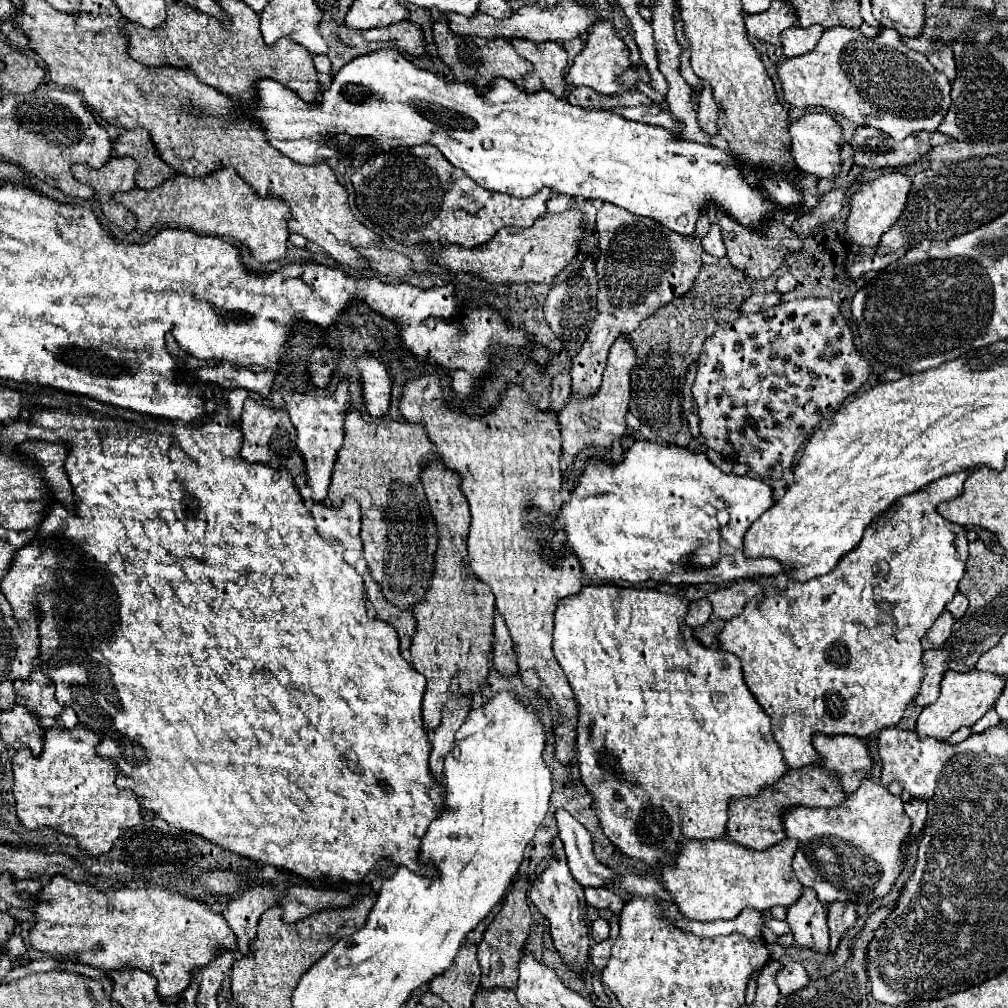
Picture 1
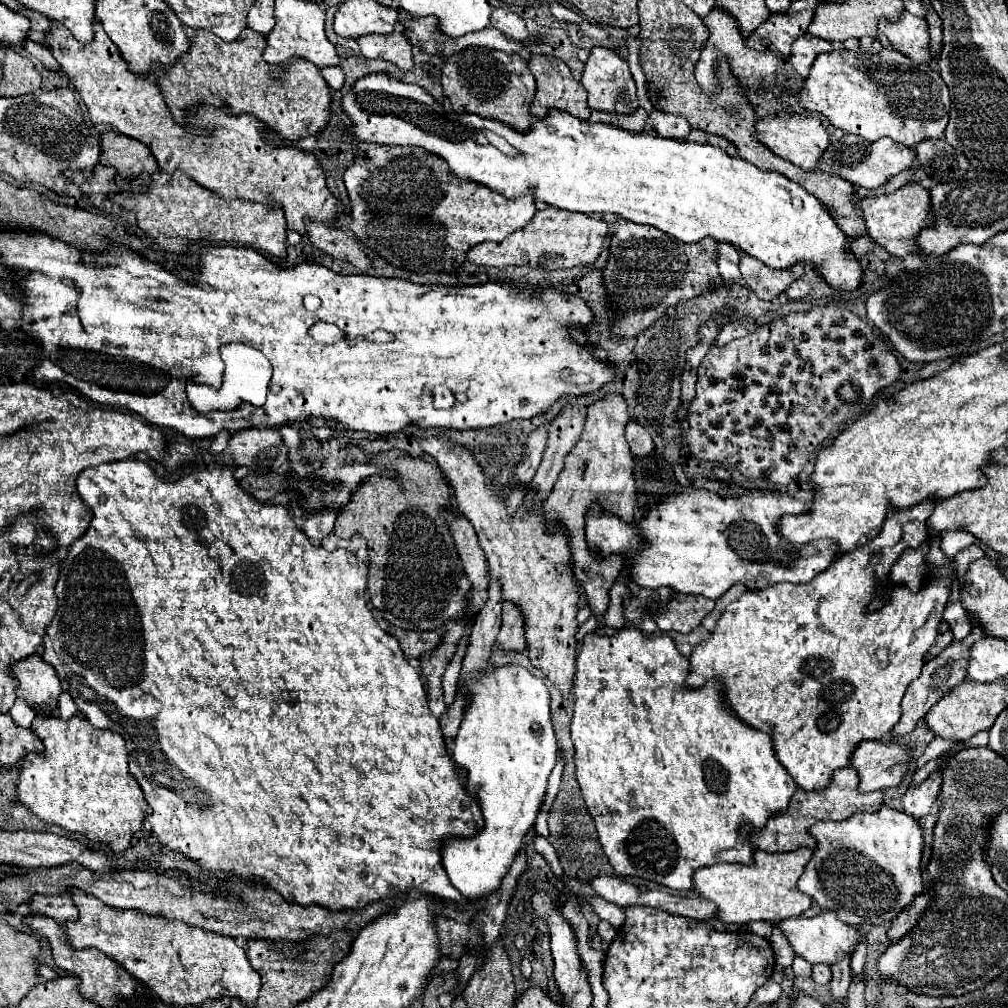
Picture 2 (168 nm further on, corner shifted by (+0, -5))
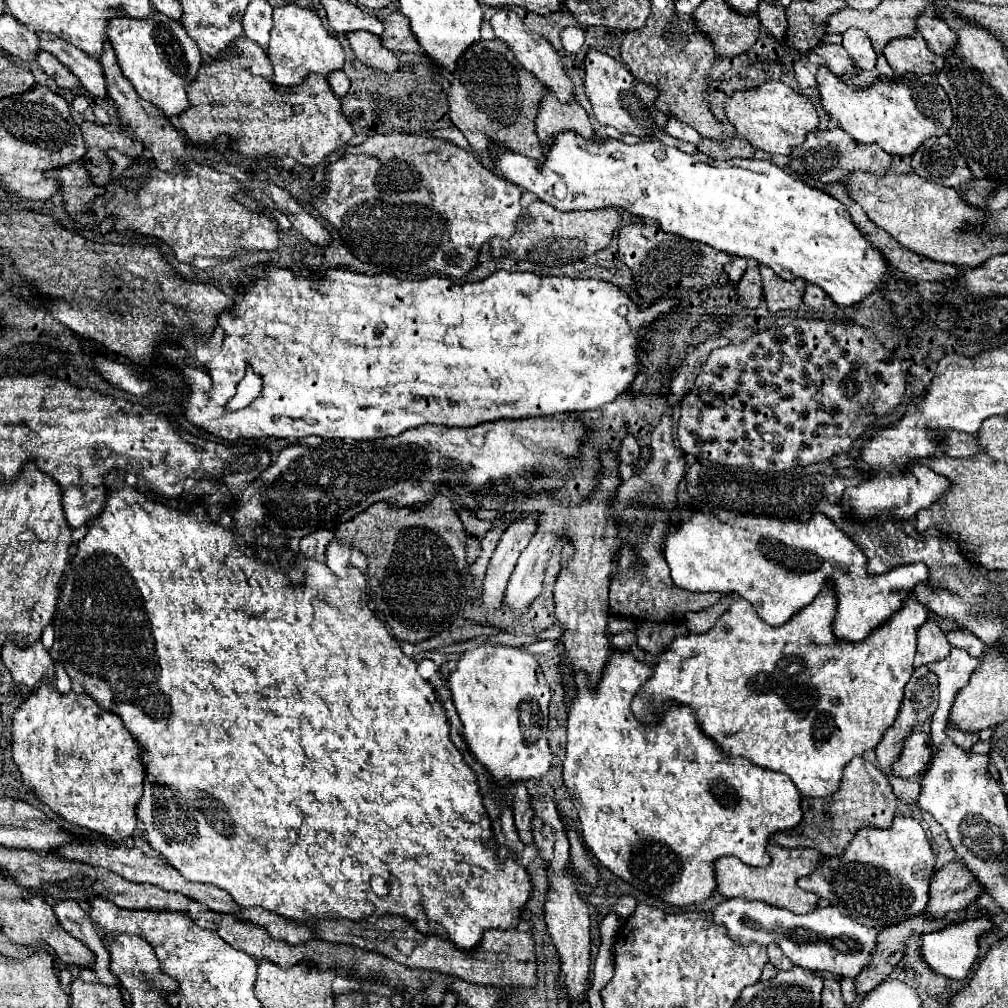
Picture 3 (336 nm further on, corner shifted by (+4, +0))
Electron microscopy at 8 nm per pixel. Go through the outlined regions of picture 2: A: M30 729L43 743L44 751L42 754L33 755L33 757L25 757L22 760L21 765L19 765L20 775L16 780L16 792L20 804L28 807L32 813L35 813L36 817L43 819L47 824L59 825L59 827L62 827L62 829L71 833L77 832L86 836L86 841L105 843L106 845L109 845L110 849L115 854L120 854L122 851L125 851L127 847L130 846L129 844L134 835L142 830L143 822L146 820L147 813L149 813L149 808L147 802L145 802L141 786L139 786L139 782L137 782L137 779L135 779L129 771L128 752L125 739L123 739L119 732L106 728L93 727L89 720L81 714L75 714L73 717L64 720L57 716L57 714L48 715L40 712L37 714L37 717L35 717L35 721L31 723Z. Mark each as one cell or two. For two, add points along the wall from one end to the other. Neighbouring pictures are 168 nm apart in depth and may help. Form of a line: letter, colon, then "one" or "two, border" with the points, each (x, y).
A: one

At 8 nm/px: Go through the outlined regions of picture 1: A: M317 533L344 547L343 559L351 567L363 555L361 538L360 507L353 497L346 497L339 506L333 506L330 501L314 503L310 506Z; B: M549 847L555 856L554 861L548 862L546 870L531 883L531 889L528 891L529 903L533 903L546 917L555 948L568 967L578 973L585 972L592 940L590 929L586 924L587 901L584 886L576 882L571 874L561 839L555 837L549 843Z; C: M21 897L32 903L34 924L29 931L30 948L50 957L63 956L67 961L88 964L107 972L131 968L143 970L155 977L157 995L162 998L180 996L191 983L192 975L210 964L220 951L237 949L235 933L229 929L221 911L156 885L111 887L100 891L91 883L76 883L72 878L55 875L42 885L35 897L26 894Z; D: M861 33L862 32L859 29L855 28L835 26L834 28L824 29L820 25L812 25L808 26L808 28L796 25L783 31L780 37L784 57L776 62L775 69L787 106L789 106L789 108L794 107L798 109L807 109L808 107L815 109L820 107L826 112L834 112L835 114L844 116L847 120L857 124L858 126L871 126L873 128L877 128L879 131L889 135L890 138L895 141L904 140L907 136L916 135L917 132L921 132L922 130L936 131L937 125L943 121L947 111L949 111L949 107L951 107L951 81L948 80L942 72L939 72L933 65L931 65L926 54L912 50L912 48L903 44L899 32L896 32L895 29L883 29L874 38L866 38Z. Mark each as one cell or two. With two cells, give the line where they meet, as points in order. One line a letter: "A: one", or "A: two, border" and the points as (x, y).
A: one
B: one
C: one
D: two, border (824, 29), (812, 50), (800, 55), (784, 57)

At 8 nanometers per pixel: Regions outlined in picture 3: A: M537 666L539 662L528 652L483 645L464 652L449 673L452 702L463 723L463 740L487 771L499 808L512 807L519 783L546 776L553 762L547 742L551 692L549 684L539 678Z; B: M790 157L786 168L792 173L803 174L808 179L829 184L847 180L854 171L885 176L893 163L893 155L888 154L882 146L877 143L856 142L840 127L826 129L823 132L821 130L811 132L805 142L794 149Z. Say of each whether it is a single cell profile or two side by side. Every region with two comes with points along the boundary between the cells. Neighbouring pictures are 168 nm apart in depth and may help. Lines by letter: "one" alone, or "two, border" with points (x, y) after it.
A: one
B: one

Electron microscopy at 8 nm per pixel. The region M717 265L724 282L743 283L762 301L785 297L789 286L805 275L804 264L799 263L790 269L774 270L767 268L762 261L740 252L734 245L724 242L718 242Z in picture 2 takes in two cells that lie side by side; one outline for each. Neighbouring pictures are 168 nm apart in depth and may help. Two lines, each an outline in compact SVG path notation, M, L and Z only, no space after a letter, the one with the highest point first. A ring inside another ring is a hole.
M718 242L717 265L724 282L735 281L735 283L741 283L742 275L739 264L740 249L736 249L734 245L728 243Z
M740 252L739 269L741 283L762 301L785 297L789 286L805 275L804 264L799 263L790 269L774 270L743 252Z

